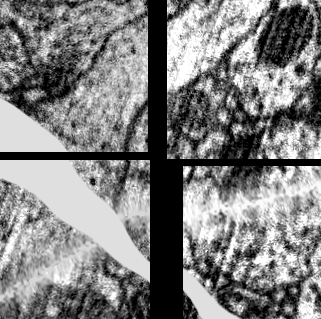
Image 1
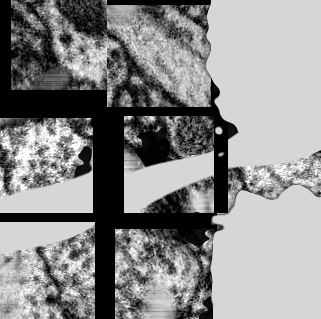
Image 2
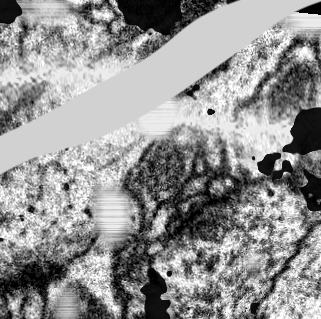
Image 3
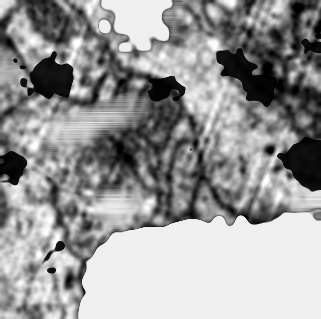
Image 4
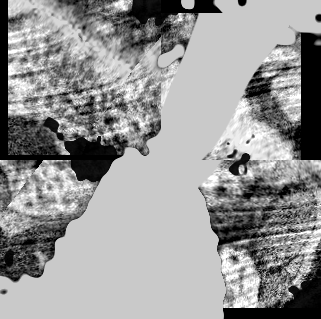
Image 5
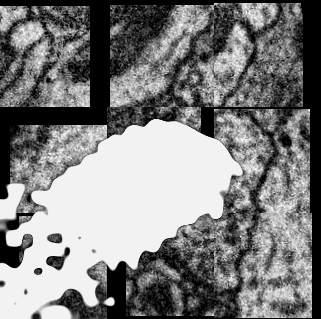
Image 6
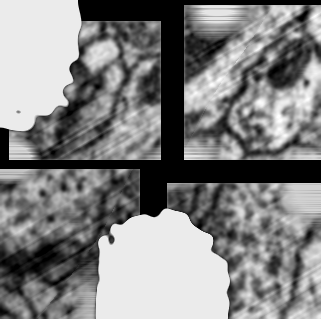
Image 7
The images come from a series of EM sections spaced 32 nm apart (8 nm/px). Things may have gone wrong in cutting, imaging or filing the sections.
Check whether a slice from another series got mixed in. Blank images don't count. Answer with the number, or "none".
5

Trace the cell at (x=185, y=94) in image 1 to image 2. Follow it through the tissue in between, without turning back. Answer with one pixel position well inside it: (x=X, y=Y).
(x=193, y=136)

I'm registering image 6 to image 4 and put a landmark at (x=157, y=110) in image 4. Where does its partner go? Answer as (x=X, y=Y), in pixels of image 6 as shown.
(x=112, y=118)

